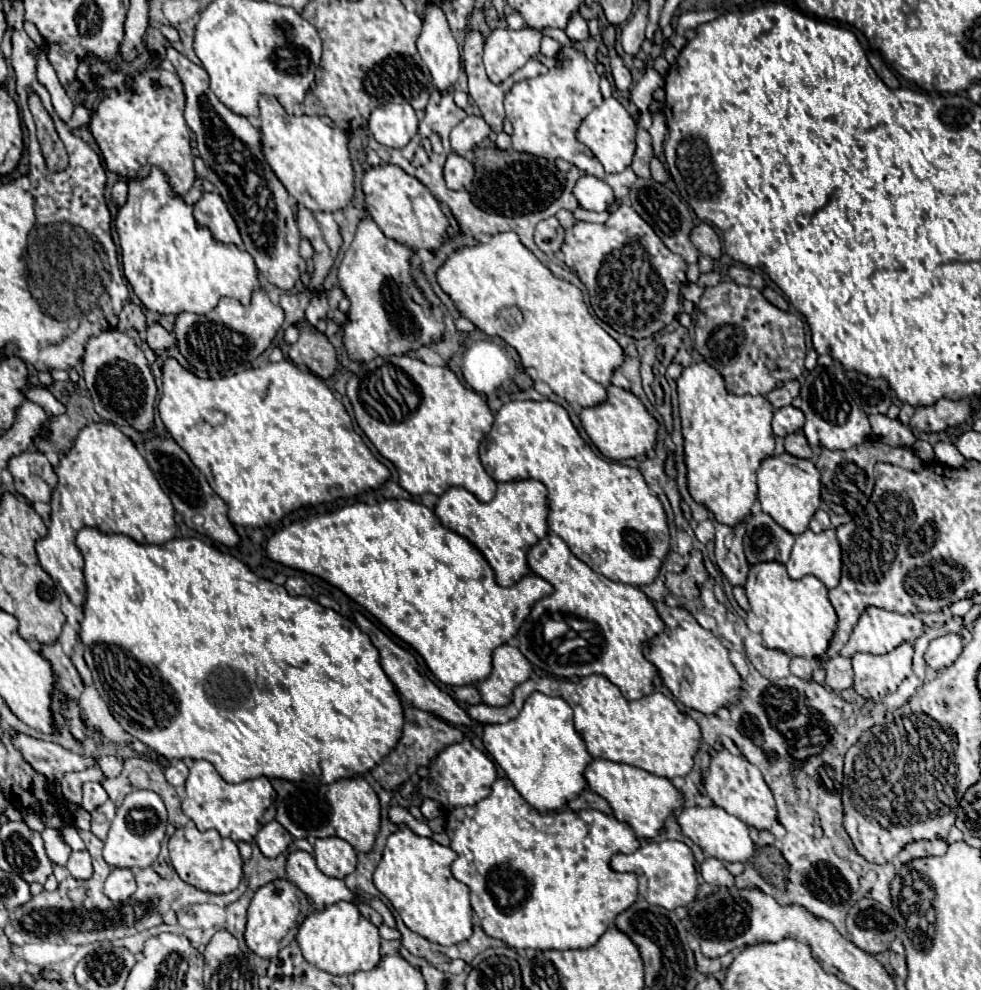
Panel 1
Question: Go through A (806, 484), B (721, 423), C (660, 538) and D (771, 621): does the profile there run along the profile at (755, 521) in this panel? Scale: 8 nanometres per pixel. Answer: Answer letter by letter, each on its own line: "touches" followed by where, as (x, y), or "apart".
A: touches (777, 522)
B: touches (748, 515)
C: apart
D: touches (769, 561)

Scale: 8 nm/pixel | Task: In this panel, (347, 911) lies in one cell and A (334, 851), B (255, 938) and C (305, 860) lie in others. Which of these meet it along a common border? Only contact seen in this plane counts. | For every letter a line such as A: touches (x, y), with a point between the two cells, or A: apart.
A: apart
B: touches (300, 925)
C: touches (335, 902)

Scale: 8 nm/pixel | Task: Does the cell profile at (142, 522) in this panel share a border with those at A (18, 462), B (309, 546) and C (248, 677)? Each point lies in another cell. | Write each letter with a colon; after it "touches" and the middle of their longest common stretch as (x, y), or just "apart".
A: touches (54, 485)
B: apart
C: touches (107, 532)

